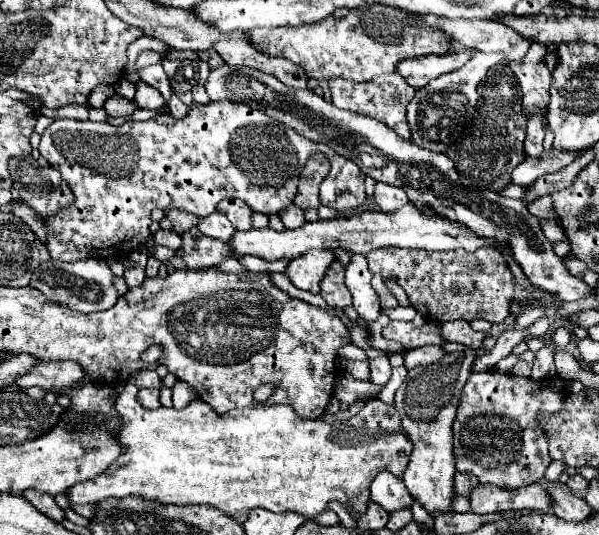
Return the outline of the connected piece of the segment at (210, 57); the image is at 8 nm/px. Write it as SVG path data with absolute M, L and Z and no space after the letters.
M214 49L198 51L198 59L200 59L200 61L206 61L212 69L218 69L218 67L222 67L222 65L224 65L224 61L222 61L220 53L218 53L218 51L214 51Z

